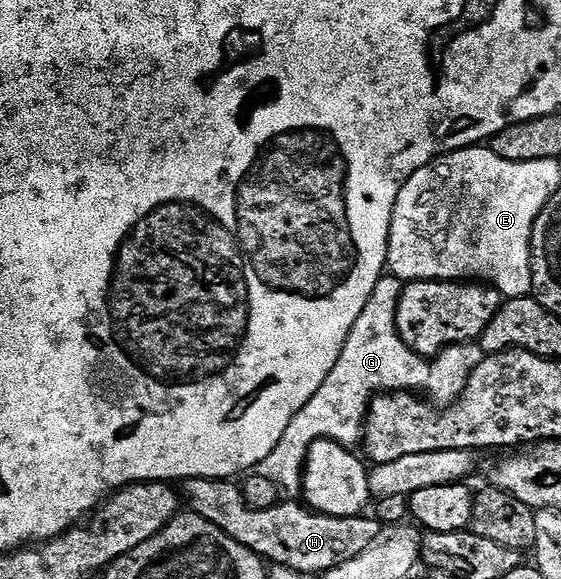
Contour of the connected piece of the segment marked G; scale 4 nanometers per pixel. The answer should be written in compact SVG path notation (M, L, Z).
M385 275L380 278L374 287L374 295L366 299L366 307L362 307L362 315L358 315L358 323L354 323L342 347L342 355L338 355L338 363L334 363L334 371L326 375L326 383L314 391L310 403L306 403L306 407L290 419L290 427L286 427L286 435L282 435L278 447L256 464L254 472L262 475L262 479L270 479L281 499L301 496L304 461L315 441L336 441L339 445L352 447L355 441L357 444L361 440L364 418L368 415L373 397L389 391L426 389L430 376L429 362L409 348L396 326L401 288L399 277Z

